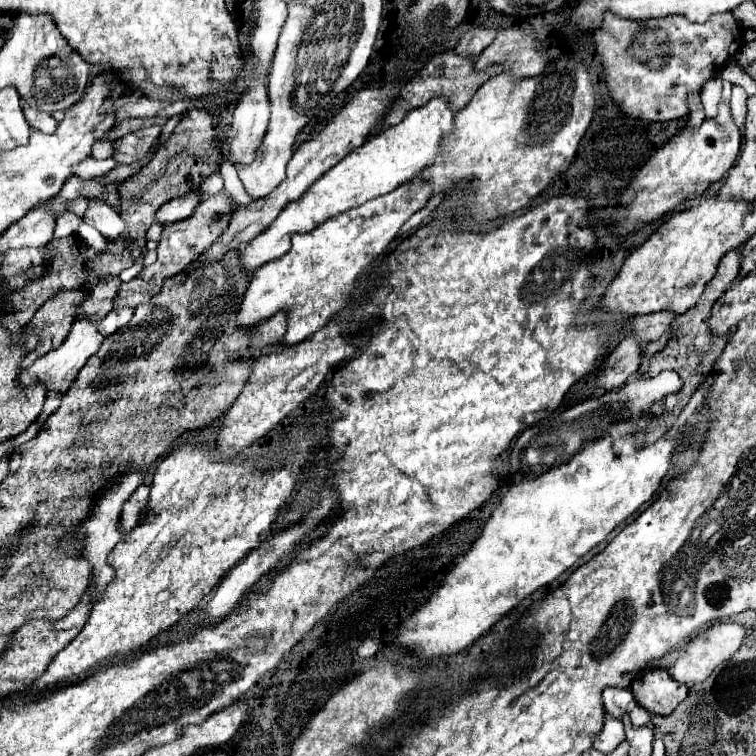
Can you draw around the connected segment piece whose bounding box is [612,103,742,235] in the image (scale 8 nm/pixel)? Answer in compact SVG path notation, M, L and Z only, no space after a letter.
M728 103L718 105L716 117L706 117L700 127L690 127L672 137L666 145L662 145L646 163L640 167L634 181L620 195L620 211L612 219L616 221L616 233L626 235L646 223L660 219L664 213L672 211L684 199L690 199L708 189L710 183L722 179L728 169L734 165L740 153L742 135L734 125Z

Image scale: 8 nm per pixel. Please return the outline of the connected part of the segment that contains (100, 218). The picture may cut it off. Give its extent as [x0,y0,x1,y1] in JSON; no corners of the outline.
[84,201,124,241]

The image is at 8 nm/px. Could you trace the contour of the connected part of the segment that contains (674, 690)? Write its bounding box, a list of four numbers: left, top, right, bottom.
[630,669,688,715]

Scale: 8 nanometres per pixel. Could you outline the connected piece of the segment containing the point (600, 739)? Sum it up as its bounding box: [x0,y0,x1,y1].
[594,715,626,755]

